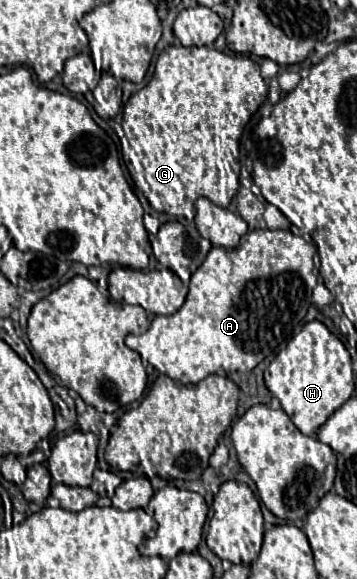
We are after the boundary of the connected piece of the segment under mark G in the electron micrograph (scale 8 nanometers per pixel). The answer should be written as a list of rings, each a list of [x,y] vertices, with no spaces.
[[[167,46],[159,54],[159,58],[157,58],[155,74],[153,74],[151,82],[143,90],[139,90],[137,94],[133,94],[129,98],[129,102],[126,102],[122,109],[121,126],[124,130],[124,136],[120,138],[121,154],[136,188],[145,194],[145,198],[149,200],[149,204],[157,212],[175,216],[177,220],[185,218],[185,222],[191,222],[191,218],[187,216],[191,212],[189,204],[195,204],[195,200],[201,198],[201,196],[209,198],[213,204],[217,204],[221,208],[227,208],[229,202],[231,202],[231,198],[237,194],[237,188],[239,188],[239,138],[241,138],[241,132],[243,132],[245,124],[249,122],[249,118],[263,104],[265,98],[267,98],[267,84],[263,82],[263,78],[259,74],[259,64],[249,58],[249,56],[225,54],[224,52],[219,52],[219,50],[215,50],[215,48],[207,48],[207,46],[201,46],[201,48],[197,48],[197,46],[191,46],[191,48],[185,48],[185,46]]]

